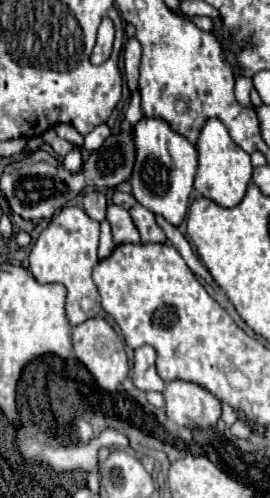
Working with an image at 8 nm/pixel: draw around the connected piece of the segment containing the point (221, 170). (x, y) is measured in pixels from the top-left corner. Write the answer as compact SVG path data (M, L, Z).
M216 118L208 120L198 138L198 174L194 180L194 188L202 196L214 200L218 206L234 208L236 204L242 202L250 180L252 180L250 156L236 142L232 142L226 126L220 120Z

